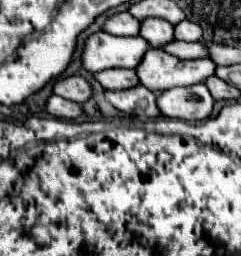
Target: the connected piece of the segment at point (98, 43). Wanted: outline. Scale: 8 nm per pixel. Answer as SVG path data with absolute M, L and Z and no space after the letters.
M99 31L85 39L81 63L91 73L111 67L135 69L147 49L149 43L141 37L115 37Z

